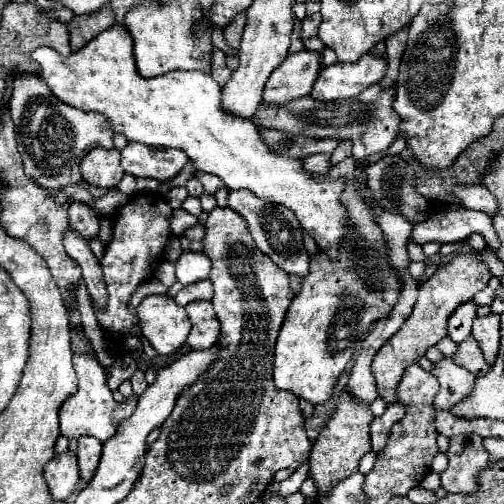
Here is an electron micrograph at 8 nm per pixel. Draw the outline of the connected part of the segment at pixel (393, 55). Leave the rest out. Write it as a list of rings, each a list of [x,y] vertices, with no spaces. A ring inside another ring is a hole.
[[[408,26],[400,28],[398,32],[394,32],[392,36],[386,38],[386,58],[388,58],[388,70],[386,76],[380,80],[382,86],[390,86],[396,82],[398,76],[398,66],[400,66],[400,58],[406,46],[406,36],[408,36]]]

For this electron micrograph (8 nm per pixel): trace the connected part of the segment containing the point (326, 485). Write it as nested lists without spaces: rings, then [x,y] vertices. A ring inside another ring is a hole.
[[[348,390],[338,394],[338,404],[336,410],[330,414],[326,424],[322,426],[320,434],[312,442],[312,454],[310,454],[310,472],[312,478],[318,486],[320,494],[326,494],[330,490],[330,484],[336,480],[346,478],[348,474],[358,470],[360,458],[370,452],[370,436],[368,436],[368,426],[372,422],[372,412],[370,406],[364,406],[364,402],[356,402]]]

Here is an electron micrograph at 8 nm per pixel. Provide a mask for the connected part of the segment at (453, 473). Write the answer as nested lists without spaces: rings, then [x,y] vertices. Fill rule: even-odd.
[[[462,434],[450,438],[446,452],[448,468],[442,472],[442,486],[448,492],[474,492],[476,476],[488,466],[488,452],[484,450],[484,438],[478,434]]]

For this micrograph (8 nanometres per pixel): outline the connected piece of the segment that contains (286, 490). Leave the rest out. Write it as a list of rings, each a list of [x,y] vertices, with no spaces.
[[[308,462],[302,464],[288,480],[282,480],[282,482],[280,482],[278,494],[280,494],[280,496],[290,496],[290,494],[298,492],[298,490],[300,490],[300,484],[306,480],[306,474],[308,474]]]

